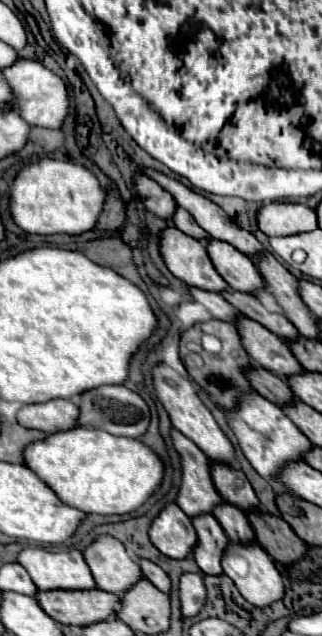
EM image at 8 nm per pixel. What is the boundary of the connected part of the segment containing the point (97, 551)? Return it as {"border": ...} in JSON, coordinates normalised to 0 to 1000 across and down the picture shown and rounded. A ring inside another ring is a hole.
{"border":[[[311,841],[255,866],[255,873],[280,888],[298,923],[317,929],[373,936],[441,907],[429,885],[348,841]]]}

